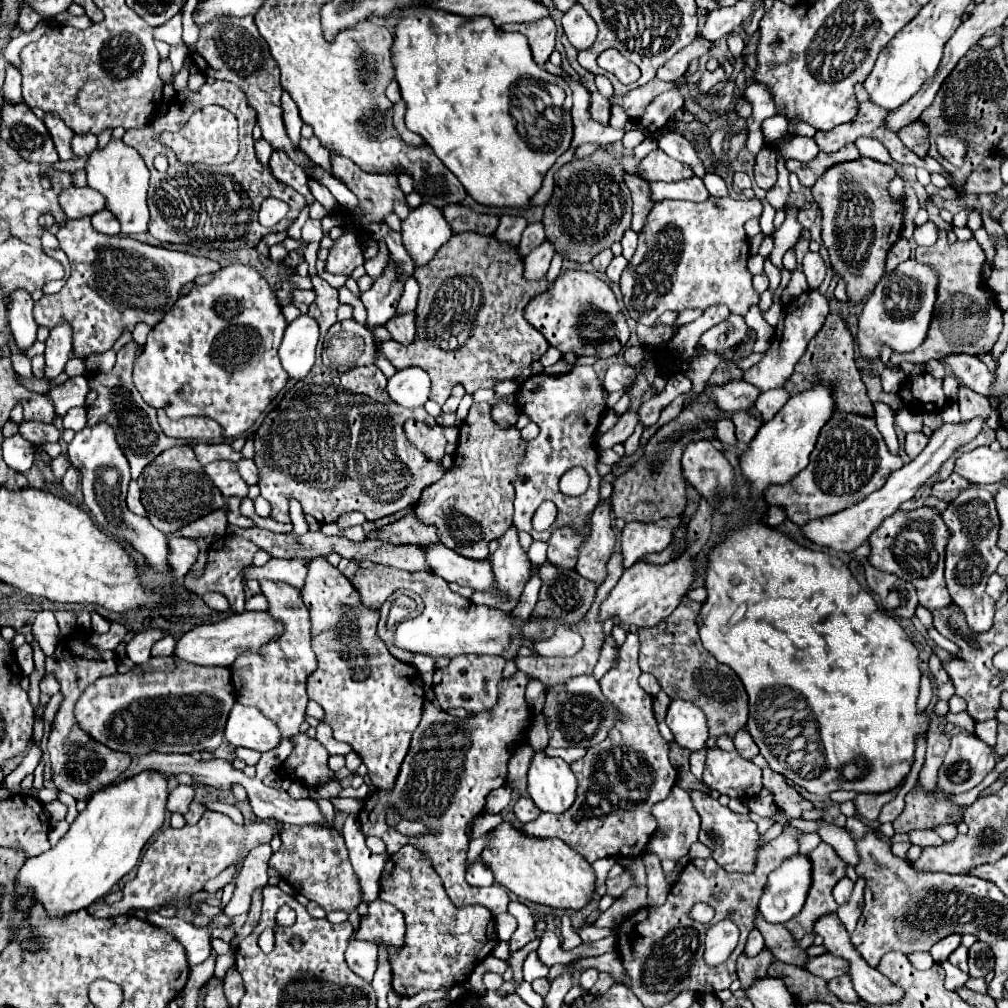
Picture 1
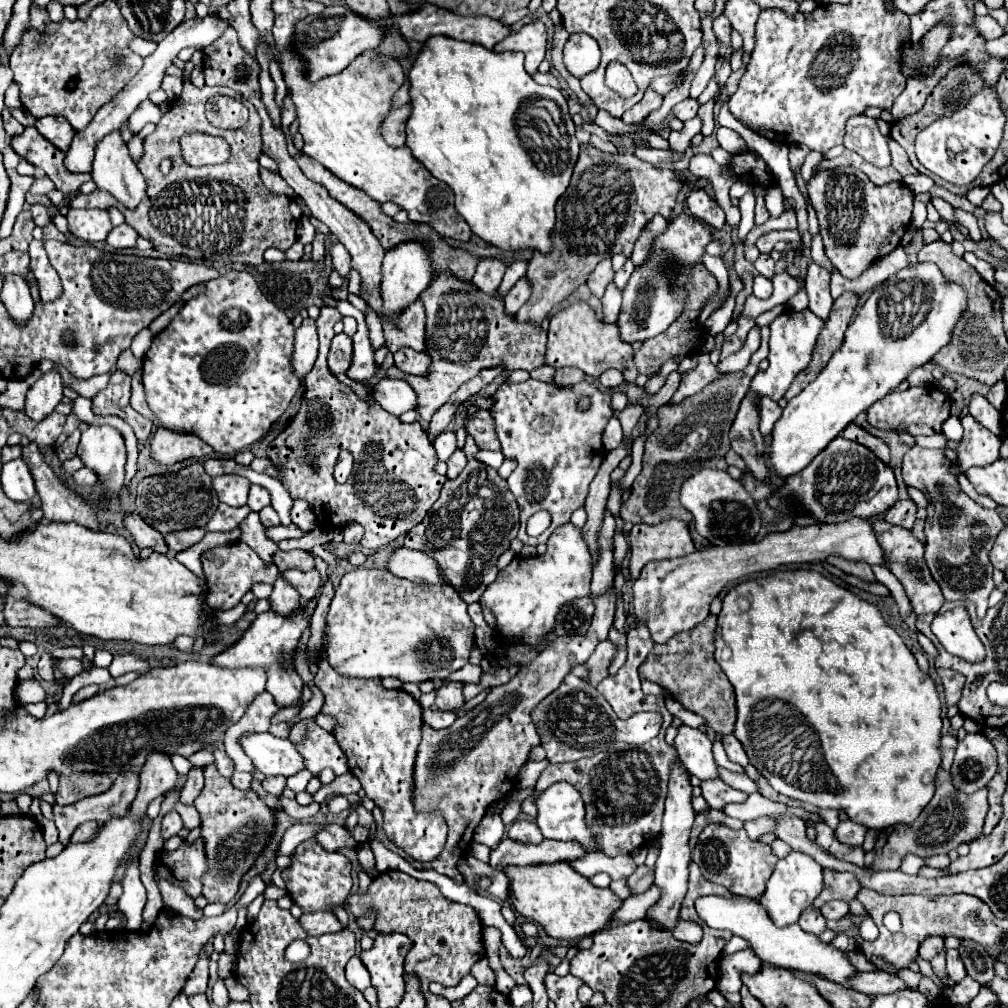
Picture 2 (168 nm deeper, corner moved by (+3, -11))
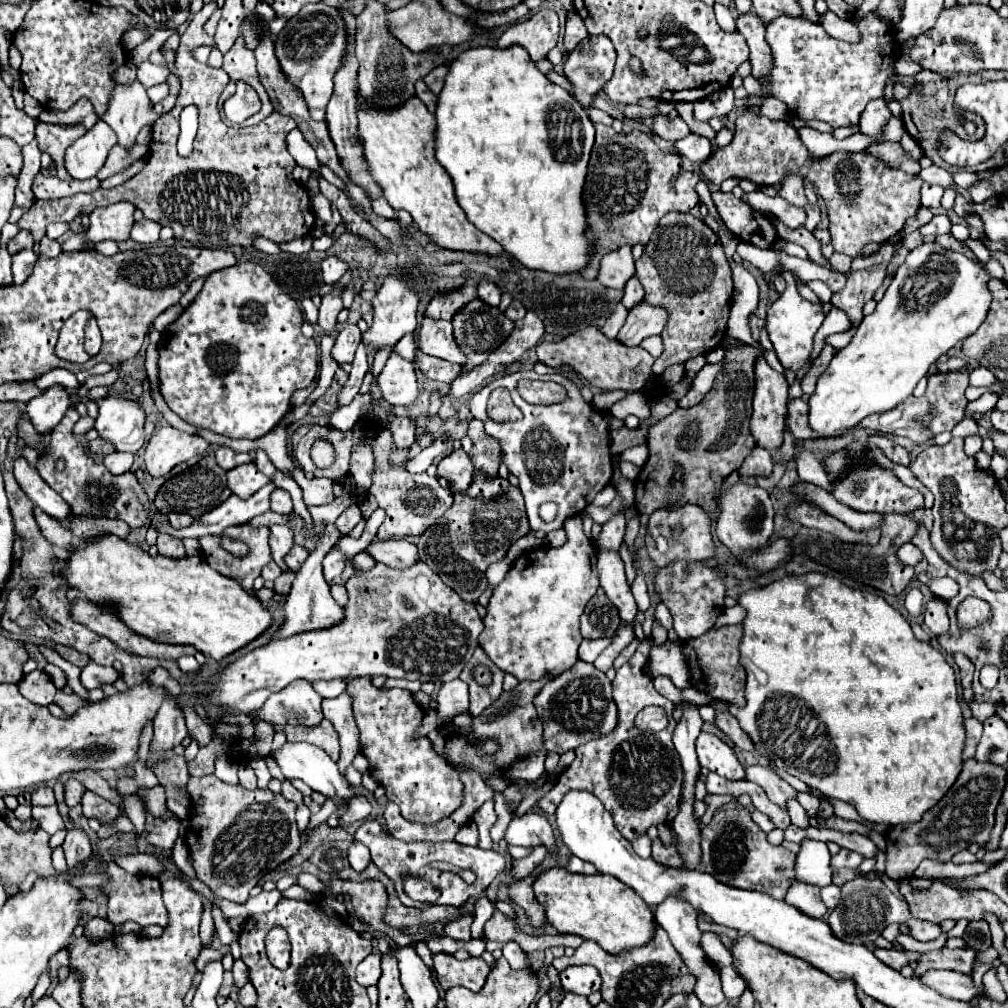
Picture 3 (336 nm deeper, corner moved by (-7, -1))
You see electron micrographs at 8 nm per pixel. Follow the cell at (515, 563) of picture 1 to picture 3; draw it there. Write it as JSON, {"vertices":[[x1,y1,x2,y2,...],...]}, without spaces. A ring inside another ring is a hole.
{"vertices":[[580,516,568,518,566,524,564,524,564,530,566,530,566,536,568,536,568,540,566,540,564,546,560,546,560,548,554,548,554,546,540,546,540,548,532,554,534,558,530,558,530,562,528,562,524,568,512,566,512,568,508,570,506,578,504,578,504,580,498,584,498,588,494,590,494,594,492,594,492,598,490,598,490,604,488,604,488,614,486,614,486,618,484,618,484,630,482,630,482,634,480,634,480,646,484,648,484,652,490,656,490,660,492,660,500,670,514,674,518,680,540,680,542,676,548,676,548,674,560,674,560,672,572,668,572,666,576,664,576,660,578,660,578,646,580,646,580,642,582,642,582,636,580,636,580,630,578,630,578,628,580,628,578,618,580,618,580,614,584,612,584,606,588,604,588,600,590,600,590,598,596,594,596,590,598,590,596,548,592,548,590,538,584,534]]}

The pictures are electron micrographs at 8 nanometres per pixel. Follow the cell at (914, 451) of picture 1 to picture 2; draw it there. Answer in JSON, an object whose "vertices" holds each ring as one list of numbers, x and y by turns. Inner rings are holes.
{"vertices":[[912,446,902,460,902,476,906,486,922,490,928,498,924,558,932,578,942,588,946,600,972,600,976,604,978,616,984,616,984,612,988,610,988,596,996,588,988,552,998,532,1006,524,996,510,982,508,960,490,958,476,950,472,950,466,952,462,944,456,944,450,926,450]]}

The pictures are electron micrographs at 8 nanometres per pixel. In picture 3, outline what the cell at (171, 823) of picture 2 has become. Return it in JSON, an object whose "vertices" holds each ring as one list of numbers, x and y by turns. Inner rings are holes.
{"vertices":[[172,816,168,818,164,824,156,826,150,834,148,834,148,842,162,848,162,850,170,850,174,840,178,838,178,828,180,828,180,818]]}

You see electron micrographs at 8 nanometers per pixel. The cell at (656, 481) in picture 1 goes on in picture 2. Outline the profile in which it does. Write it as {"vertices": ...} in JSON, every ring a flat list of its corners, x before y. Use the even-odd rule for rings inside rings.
{"vertices":[[769,326,761,328,761,343,756,354,752,354,750,364,734,374,724,374,710,382,704,390,694,396,688,396,682,404,662,406,658,410,658,428,648,434,644,444,644,468,640,476,632,484,630,498,622,504,620,516,624,522,644,522,658,524,668,518,680,518,684,522,692,522,692,514,680,504,678,492,682,482,700,472,702,468,718,468,726,470,728,464,724,460,730,450,730,426,736,418,738,406,746,392,750,390,750,382,758,372,760,360,769,354]]}

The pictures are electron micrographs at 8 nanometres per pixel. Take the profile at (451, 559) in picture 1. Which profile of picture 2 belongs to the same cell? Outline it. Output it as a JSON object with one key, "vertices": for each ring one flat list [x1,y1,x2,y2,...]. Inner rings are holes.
{"vertices":[[406,546,394,550,386,562,386,570,392,572,398,578,406,578,412,582,444,582,444,576,438,576,436,562,424,554,424,552,414,552]]}

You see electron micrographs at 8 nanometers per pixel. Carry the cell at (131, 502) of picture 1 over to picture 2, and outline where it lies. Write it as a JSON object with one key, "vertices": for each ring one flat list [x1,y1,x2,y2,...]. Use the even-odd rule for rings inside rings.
{"vertices":[[128,514,124,524,126,524,128,532,132,534,138,548,150,548,154,552,168,552,164,536,160,532,156,532,154,528,150,528,148,524,144,524,144,520,140,520,138,514,132,514,132,516]]}

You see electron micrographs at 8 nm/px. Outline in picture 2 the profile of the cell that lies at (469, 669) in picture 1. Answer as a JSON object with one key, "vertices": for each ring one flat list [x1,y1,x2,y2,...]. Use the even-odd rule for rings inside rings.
{"vertices":[[450,682,450,684,442,686,436,696,438,710,460,710,464,706,462,688,464,688,462,682]]}

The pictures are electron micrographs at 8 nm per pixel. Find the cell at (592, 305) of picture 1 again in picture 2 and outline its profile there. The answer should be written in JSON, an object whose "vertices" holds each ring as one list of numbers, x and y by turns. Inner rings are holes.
{"vertices":[[576,302,568,306,566,310,558,312,550,320,550,332,548,332,548,348,544,354,544,364,552,368,572,366,580,368,584,374,598,378,604,370,616,368,624,374,626,382,634,382,638,376,638,370,634,366,634,350,630,344,624,344,620,340,618,328,600,324,594,310,586,302]]}

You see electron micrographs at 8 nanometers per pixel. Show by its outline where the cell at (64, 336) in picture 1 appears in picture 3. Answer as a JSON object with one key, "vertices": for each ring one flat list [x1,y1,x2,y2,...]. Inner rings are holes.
{"vertices":[[54,384,42,390,40,396,32,398,26,404,26,414,30,416,34,428,40,434,50,434,68,408,70,408,70,394,62,384]]}

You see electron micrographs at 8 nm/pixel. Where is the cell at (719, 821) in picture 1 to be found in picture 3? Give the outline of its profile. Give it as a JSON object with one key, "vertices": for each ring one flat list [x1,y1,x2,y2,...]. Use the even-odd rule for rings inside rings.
{"vertices":[[746,808,720,810,708,826,702,826,702,866,722,884,758,890,780,900,794,880,794,852,770,844]]}

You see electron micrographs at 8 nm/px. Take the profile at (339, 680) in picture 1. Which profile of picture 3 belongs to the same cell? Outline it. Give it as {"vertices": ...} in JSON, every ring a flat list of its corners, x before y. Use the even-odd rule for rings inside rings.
{"vertices":[[346,678,346,694,352,696,352,706,354,706,354,716,358,718,356,724,360,726,360,752,368,758,368,764,370,764,370,774,372,778,386,790,386,798,396,802,400,806,400,812,406,820,410,822,418,822,418,824,434,824,434,822,440,822,442,818,448,818,460,804,462,804,462,782,460,782,460,776,454,768,448,766,448,762,444,758,440,758,434,748,432,748,432,742,428,738,418,738,418,728,422,726,422,718,424,718,424,708,414,700,412,692,410,690,402,690,402,688,378,688,372,684,372,678]]}

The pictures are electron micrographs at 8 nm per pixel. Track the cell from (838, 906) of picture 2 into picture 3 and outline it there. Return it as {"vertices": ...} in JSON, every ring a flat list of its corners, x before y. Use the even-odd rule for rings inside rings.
{"vertices":[[834,884,822,888,822,900,828,906,828,910,834,910,838,906,838,900,840,900,840,888]]}

